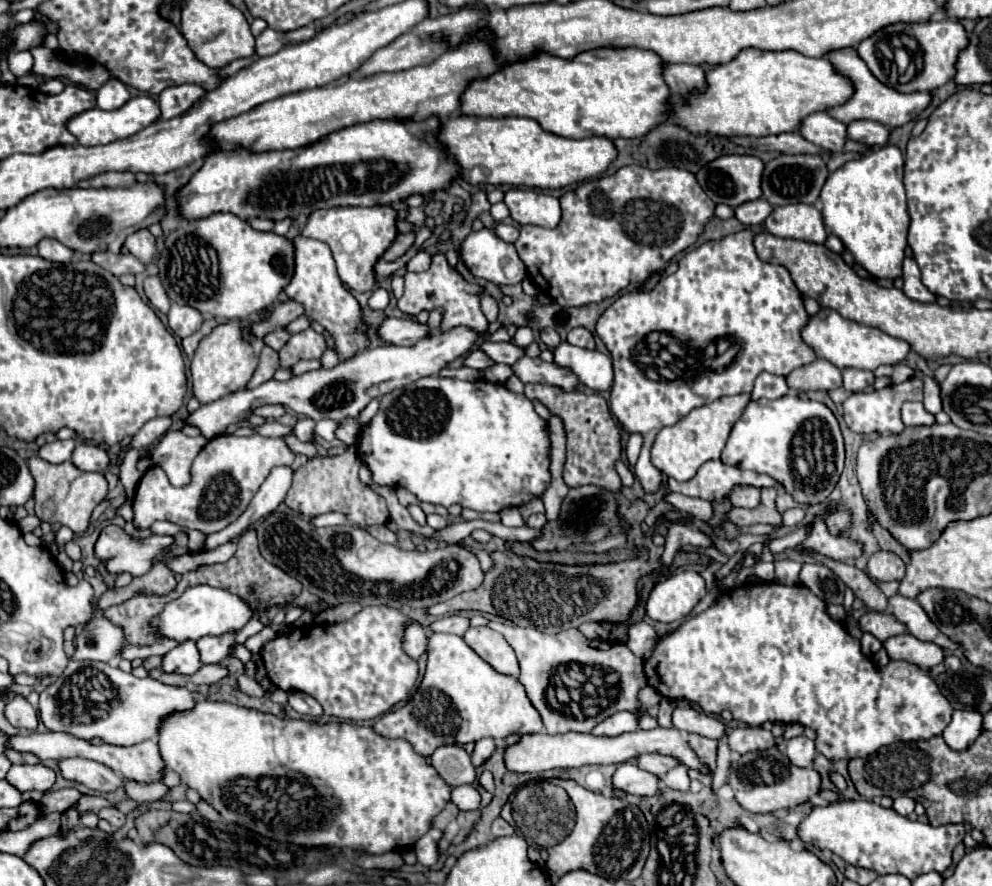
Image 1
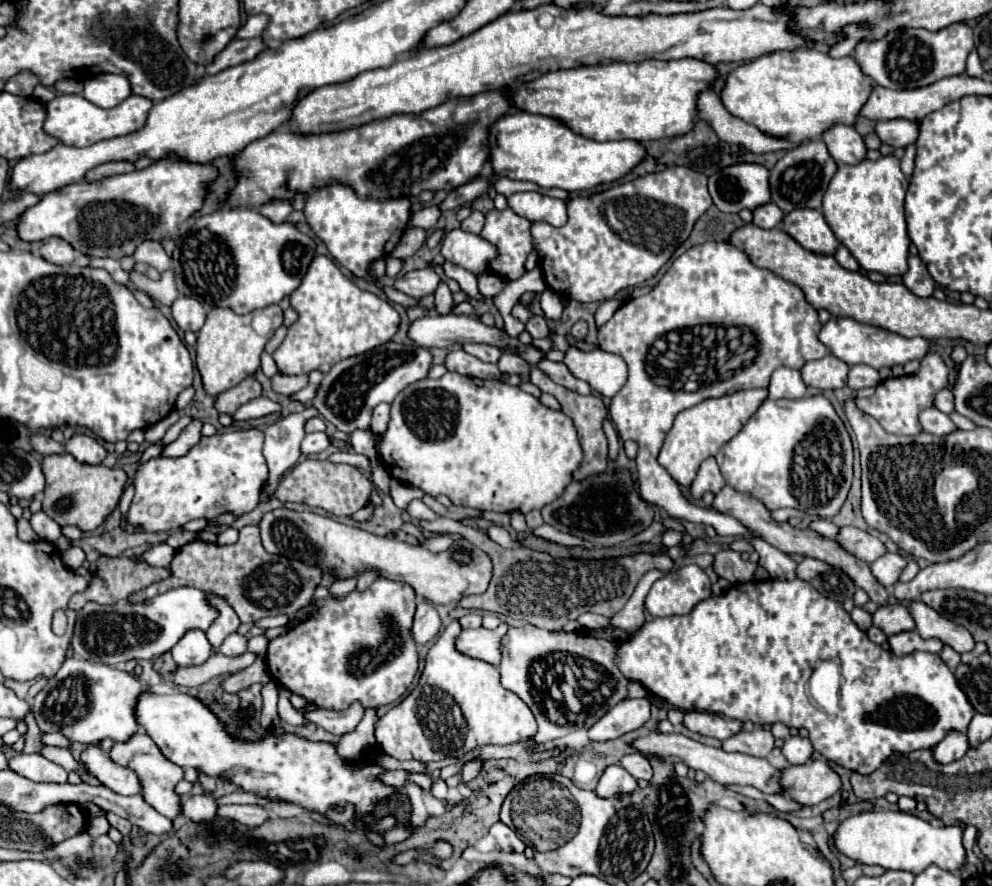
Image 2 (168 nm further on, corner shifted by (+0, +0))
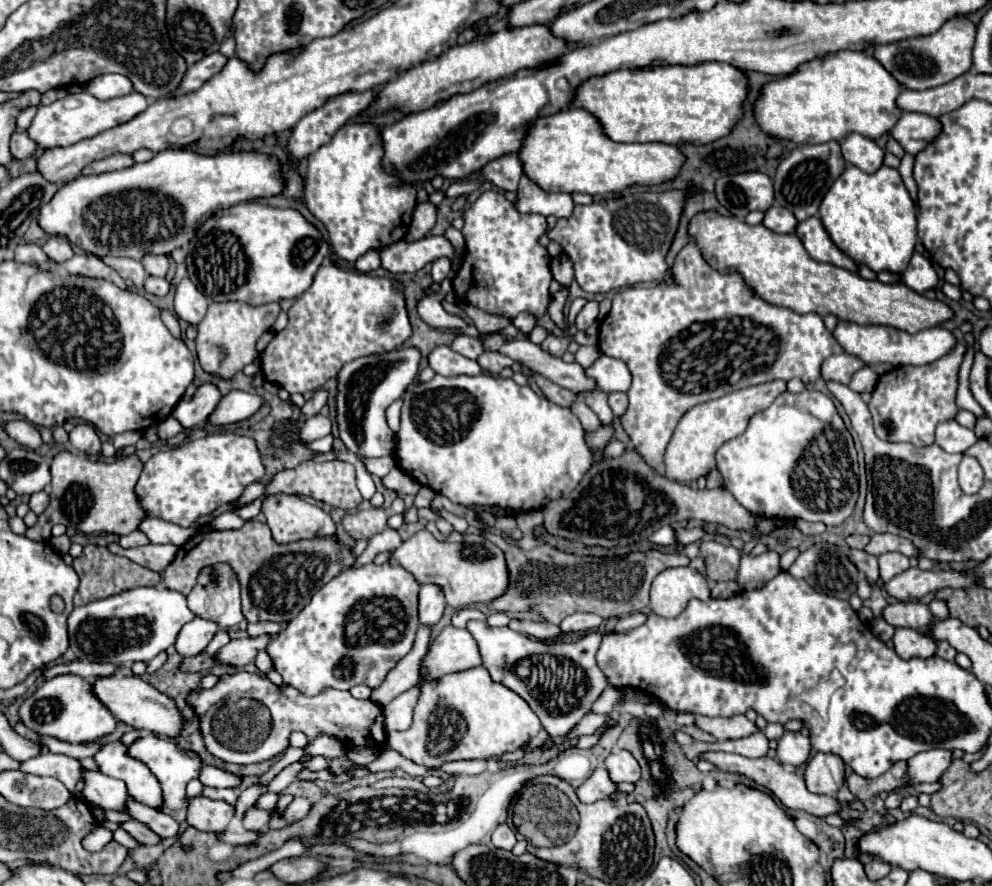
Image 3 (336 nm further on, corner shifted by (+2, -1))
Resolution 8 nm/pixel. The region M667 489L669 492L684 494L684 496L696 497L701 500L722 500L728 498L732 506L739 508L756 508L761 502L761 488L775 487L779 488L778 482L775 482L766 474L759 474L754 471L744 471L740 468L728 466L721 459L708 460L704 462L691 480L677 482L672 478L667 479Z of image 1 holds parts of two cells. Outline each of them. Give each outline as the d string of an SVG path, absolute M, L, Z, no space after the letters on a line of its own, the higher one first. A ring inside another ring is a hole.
M721 459L704 462L691 480L677 482L677 480L670 478L666 481L669 492L680 493L709 502L726 499L730 489L737 485L755 486L758 489L779 488L778 482L775 482L770 476L728 466Z
M737 485L727 494L732 506L739 508L756 508L761 502L761 489L755 486Z

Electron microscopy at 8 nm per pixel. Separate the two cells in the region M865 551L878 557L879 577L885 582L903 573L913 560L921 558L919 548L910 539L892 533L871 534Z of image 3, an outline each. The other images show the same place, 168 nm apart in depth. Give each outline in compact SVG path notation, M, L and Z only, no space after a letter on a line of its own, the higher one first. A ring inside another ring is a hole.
M875 533L871 534L871 539L865 551L871 553L875 557L879 557L884 553L897 552L903 553L913 560L921 558L919 548L910 539L899 537L892 533Z
M888 552L878 557L879 564L879 577L885 582L893 579L895 575L903 573L911 565L913 565L913 559L908 558L903 553Z

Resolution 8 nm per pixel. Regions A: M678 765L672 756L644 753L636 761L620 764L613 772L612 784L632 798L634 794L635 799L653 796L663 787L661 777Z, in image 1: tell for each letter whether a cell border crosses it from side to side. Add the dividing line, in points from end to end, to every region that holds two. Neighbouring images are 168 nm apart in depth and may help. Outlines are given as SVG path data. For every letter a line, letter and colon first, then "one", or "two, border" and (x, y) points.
A: two, border (635, 761), (645, 771), (660, 777)

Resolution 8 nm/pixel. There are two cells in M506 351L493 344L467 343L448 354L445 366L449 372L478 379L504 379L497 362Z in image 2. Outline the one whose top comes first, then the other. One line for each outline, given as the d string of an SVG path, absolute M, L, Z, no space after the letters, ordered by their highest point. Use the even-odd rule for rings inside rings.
M467 343L463 344L461 348L466 353L472 354L475 358L487 363L497 363L504 351L506 351L503 348L498 348L498 346L493 346L493 344L484 343Z
M459 347L448 354L445 366L449 372L478 379L504 379L497 363L482 362Z

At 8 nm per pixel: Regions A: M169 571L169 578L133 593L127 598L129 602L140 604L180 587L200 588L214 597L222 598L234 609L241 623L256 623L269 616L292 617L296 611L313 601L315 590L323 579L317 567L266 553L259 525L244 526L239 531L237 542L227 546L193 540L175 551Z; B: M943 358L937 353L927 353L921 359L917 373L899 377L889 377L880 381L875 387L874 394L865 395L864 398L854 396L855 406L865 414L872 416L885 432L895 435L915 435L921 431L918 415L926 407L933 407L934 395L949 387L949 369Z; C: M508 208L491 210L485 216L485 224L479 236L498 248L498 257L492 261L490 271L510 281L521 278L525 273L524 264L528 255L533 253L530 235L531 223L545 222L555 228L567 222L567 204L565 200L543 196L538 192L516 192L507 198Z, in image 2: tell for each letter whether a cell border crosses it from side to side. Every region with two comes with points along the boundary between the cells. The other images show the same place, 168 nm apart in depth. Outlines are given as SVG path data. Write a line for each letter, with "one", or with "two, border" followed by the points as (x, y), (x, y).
A: one
B: one
C: two, border (508, 207), (520, 216), (531, 222)

